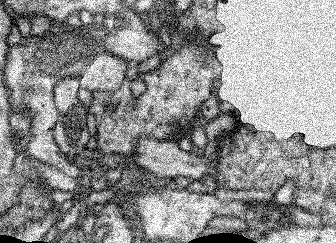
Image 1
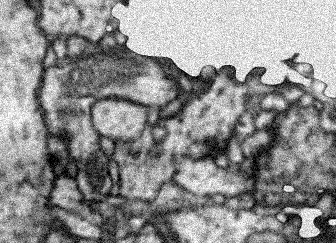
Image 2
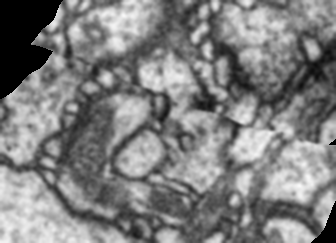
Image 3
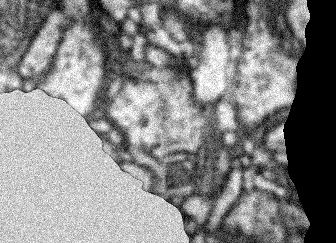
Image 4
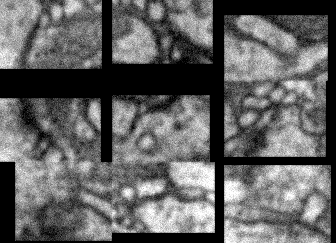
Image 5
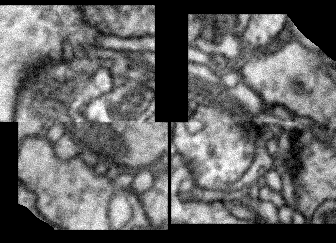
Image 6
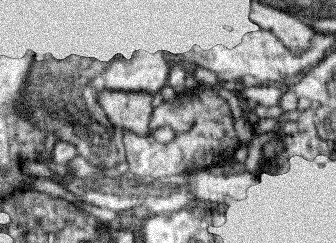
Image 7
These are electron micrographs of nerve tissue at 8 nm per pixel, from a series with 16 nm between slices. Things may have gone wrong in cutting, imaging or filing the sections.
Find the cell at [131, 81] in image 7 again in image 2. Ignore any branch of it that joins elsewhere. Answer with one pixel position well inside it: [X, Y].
[69, 91]

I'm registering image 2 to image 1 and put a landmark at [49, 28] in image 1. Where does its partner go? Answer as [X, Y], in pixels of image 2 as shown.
[85, 49]

